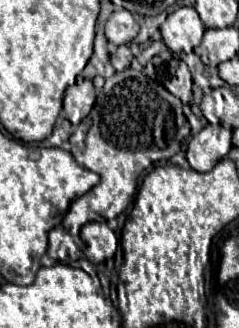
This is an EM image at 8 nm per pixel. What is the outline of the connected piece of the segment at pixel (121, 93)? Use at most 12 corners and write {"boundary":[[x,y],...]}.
{"boundary":[[127,68],[69,138],[101,182],[63,226],[119,216],[137,178],[181,150],[181,100]]}

